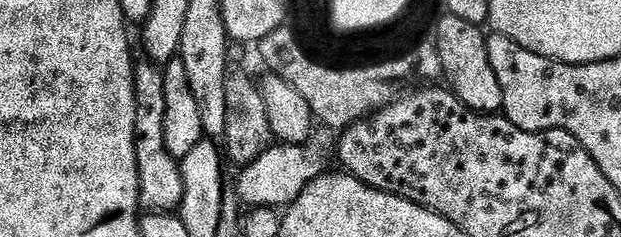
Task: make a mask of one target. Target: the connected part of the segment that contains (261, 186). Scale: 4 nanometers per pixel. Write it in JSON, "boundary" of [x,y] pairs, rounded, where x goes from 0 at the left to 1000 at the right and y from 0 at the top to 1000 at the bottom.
{"boundary":[[[506,603],[490,612],[436,608],[419,671],[388,717],[380,793],[391,869],[409,882],[446,882],[465,873],[493,802],[499,768],[527,726],[525,646]]]}

